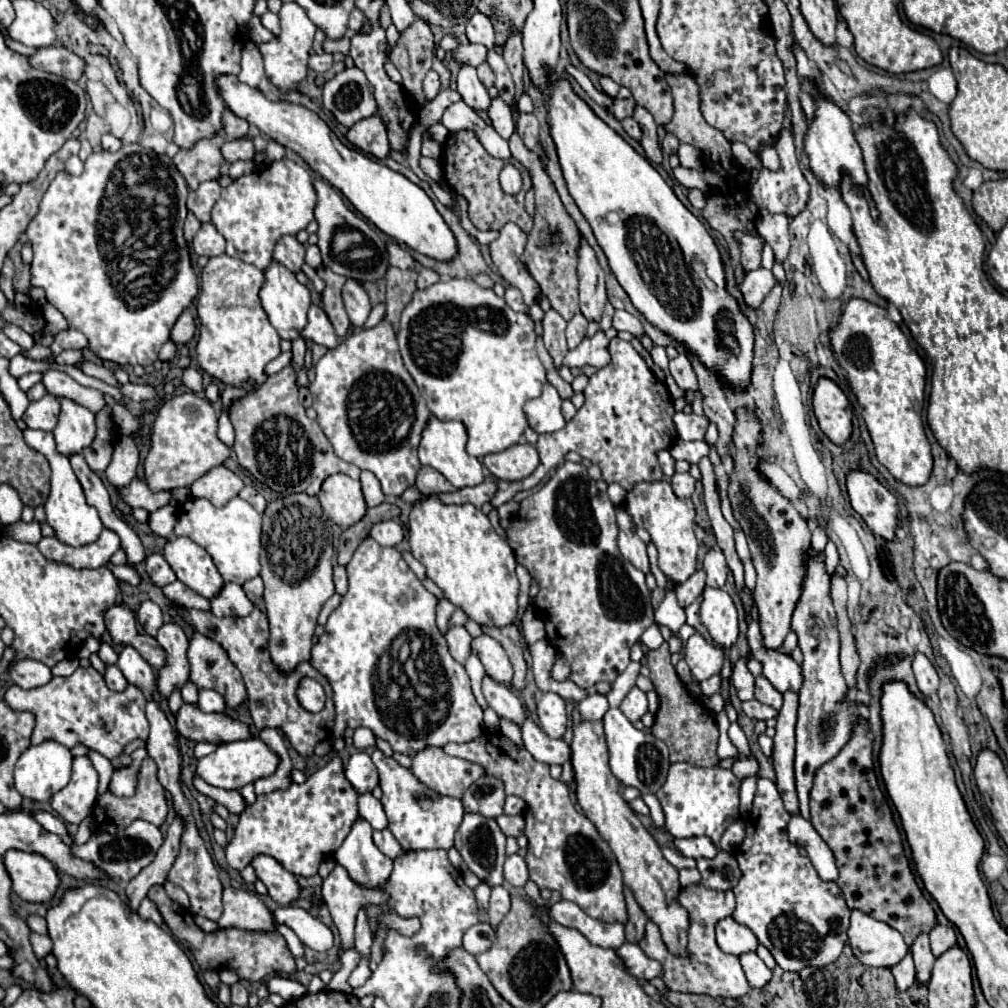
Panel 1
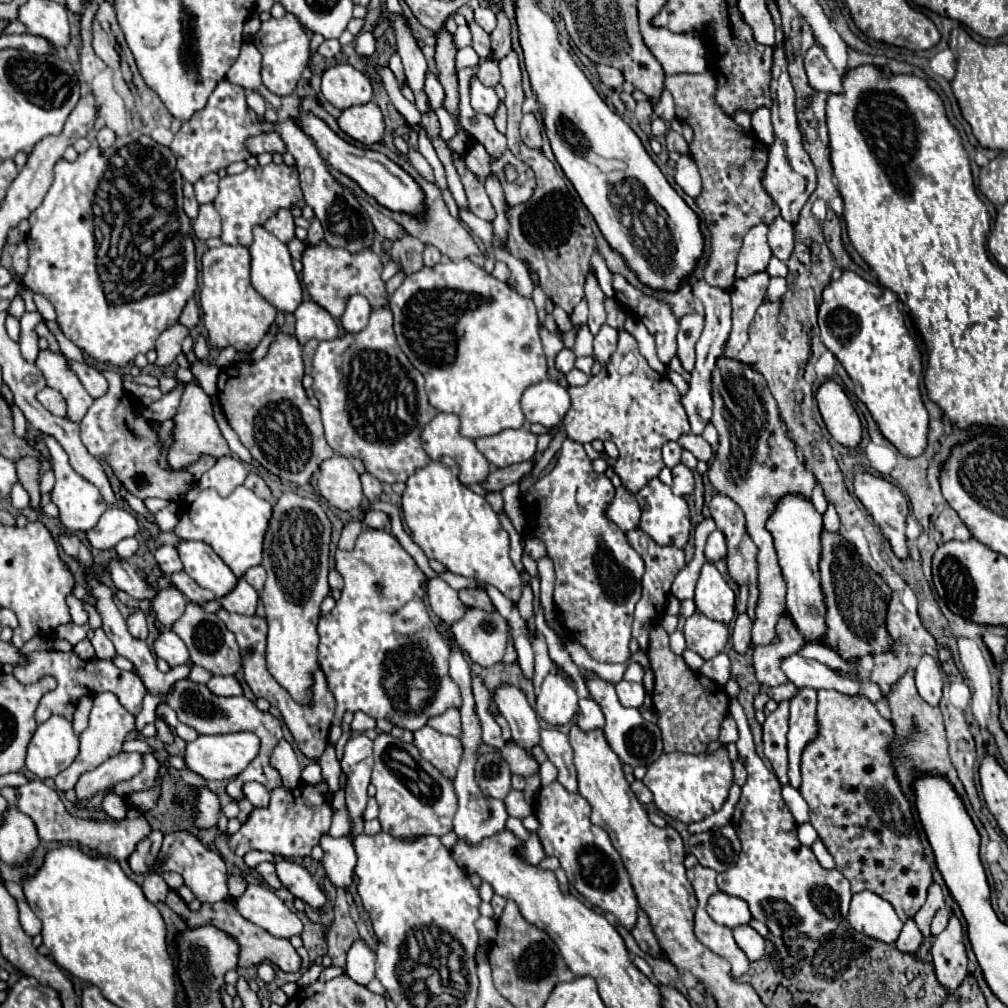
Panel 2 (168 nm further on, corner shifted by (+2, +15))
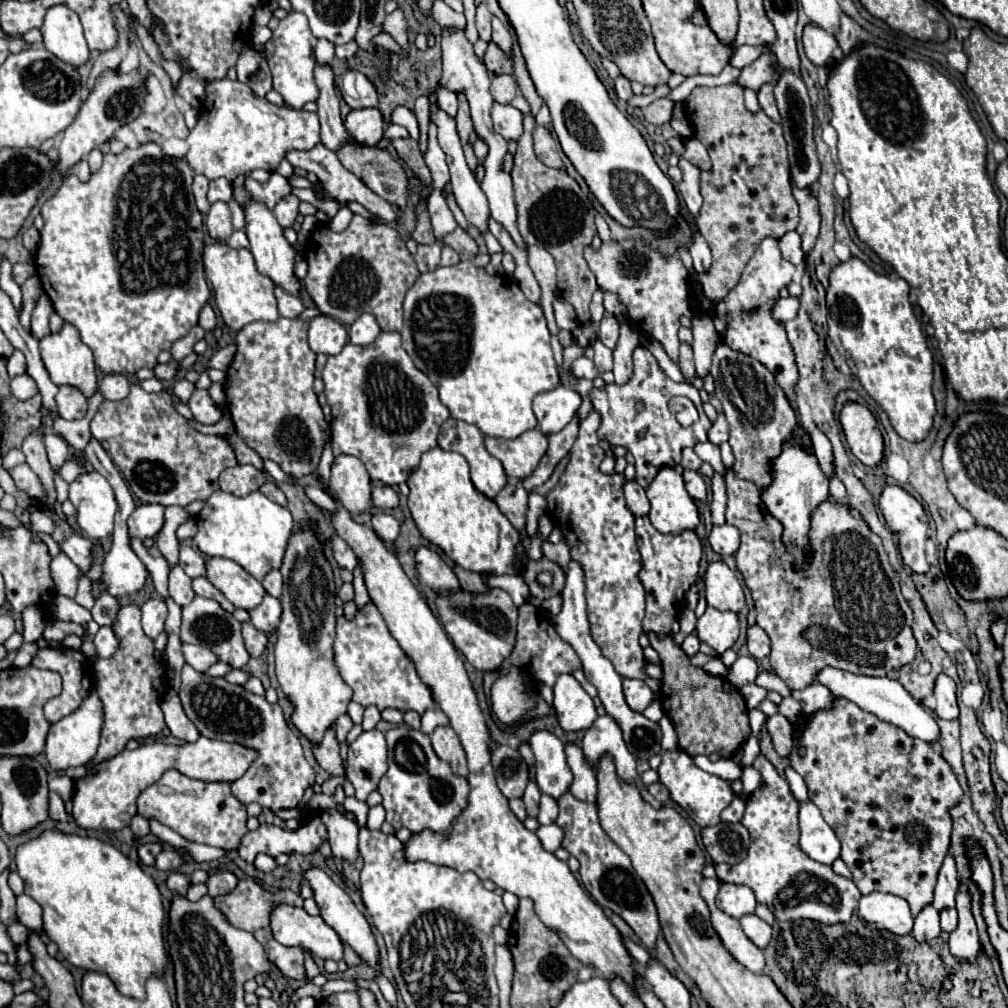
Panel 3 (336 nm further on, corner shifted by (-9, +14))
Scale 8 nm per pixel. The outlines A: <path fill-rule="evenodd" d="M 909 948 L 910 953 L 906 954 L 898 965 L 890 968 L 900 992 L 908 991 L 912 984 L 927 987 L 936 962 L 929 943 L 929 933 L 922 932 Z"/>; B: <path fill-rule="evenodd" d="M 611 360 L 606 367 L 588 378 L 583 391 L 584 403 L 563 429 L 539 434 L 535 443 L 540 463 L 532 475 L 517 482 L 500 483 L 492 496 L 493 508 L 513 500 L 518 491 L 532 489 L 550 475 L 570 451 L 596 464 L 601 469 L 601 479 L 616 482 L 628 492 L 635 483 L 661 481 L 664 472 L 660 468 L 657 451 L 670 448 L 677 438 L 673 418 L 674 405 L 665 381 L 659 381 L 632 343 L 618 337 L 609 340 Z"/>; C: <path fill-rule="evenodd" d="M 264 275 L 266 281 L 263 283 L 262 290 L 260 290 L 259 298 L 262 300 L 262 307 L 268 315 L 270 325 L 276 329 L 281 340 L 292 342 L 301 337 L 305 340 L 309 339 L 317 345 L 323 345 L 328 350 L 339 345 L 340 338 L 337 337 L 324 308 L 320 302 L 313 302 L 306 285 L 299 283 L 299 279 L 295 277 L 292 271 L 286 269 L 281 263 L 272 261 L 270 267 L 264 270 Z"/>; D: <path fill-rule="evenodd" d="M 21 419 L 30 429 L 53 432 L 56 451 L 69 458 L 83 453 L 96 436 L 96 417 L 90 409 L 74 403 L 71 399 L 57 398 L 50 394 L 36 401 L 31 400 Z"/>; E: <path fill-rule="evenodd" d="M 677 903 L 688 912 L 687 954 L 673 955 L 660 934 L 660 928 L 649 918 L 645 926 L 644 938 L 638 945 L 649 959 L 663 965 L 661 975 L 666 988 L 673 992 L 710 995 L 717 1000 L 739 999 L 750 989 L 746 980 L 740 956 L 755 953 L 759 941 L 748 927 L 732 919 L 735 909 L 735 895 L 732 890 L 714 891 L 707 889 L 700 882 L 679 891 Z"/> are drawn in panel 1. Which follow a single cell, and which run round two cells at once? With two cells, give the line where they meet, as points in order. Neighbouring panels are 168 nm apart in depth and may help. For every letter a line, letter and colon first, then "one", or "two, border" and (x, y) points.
A: two, border (910, 953), (914, 965), (915, 983)
B: one
C: two, border (313, 302), (308, 308), (306, 314), (307, 323), (301, 330), (301, 336)
D: two, border (59, 398), (60, 409), (53, 432)
E: two, border (730, 916), (726, 916), (715, 926), (715, 941), (722, 950), (735, 954), (739, 958)

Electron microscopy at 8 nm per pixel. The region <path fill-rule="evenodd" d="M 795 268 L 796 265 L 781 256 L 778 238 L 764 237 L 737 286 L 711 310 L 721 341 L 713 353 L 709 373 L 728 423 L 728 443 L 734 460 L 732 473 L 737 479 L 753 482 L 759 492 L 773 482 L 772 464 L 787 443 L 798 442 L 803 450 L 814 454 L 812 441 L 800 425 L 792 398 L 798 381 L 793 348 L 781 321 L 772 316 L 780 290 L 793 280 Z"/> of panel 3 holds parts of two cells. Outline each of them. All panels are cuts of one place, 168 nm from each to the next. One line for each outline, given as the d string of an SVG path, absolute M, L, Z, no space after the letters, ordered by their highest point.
M764 237L743 270L737 286L729 291L727 297L714 304L711 310L712 321L722 343L763 363L775 375L791 406L794 406L792 390L798 381L798 370L792 345L781 321L772 316L772 309L780 299L781 288L786 288L793 280L795 268L796 265L781 256L778 238Z
M720 341L713 353L709 373L714 380L714 394L728 423L728 443L734 460L732 473L737 479L751 481L763 492L773 482L772 464L787 443L798 442L803 450L814 454L812 441L800 425L795 406L790 405L775 375L763 363Z

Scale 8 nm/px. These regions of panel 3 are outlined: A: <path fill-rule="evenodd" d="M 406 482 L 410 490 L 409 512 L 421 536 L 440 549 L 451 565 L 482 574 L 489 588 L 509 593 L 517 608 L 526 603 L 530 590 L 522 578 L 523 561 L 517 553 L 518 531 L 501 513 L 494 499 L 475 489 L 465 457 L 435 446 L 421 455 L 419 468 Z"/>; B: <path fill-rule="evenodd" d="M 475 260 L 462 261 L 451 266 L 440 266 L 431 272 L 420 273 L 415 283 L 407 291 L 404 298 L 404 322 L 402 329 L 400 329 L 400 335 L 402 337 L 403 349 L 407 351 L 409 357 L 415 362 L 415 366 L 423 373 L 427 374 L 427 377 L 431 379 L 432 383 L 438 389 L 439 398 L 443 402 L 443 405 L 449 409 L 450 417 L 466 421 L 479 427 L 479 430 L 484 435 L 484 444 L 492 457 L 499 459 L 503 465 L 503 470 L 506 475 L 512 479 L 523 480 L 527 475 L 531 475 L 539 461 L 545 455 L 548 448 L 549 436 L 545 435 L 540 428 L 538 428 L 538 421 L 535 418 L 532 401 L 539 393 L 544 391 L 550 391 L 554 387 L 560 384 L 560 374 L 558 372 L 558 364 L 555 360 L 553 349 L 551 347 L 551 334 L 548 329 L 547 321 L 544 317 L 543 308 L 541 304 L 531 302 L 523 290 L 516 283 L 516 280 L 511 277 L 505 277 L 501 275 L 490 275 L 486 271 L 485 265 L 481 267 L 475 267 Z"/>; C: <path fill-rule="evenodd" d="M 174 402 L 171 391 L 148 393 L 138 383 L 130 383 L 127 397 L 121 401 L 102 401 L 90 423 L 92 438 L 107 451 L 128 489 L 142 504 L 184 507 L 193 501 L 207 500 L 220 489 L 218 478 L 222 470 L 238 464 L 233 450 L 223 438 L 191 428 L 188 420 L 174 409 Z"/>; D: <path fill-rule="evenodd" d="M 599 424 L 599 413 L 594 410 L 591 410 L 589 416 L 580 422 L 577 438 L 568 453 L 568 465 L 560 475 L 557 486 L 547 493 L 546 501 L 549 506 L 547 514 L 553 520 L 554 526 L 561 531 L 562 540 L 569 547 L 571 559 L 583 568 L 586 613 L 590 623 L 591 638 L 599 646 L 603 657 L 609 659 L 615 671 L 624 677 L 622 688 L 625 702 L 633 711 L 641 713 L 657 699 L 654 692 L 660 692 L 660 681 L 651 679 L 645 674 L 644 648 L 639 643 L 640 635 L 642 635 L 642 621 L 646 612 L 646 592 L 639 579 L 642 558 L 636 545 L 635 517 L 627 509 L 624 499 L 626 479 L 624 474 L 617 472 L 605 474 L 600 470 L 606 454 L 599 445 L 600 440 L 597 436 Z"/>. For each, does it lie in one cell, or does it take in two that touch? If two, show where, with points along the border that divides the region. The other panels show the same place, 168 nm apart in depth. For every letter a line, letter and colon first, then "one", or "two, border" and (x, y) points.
A: two, border (483, 575), (519, 574), (521, 576)
B: two, border (537, 427), (525, 430), (513, 438), (484, 436)
C: one
D: two, border (624, 678), (640, 678), (653, 692)

